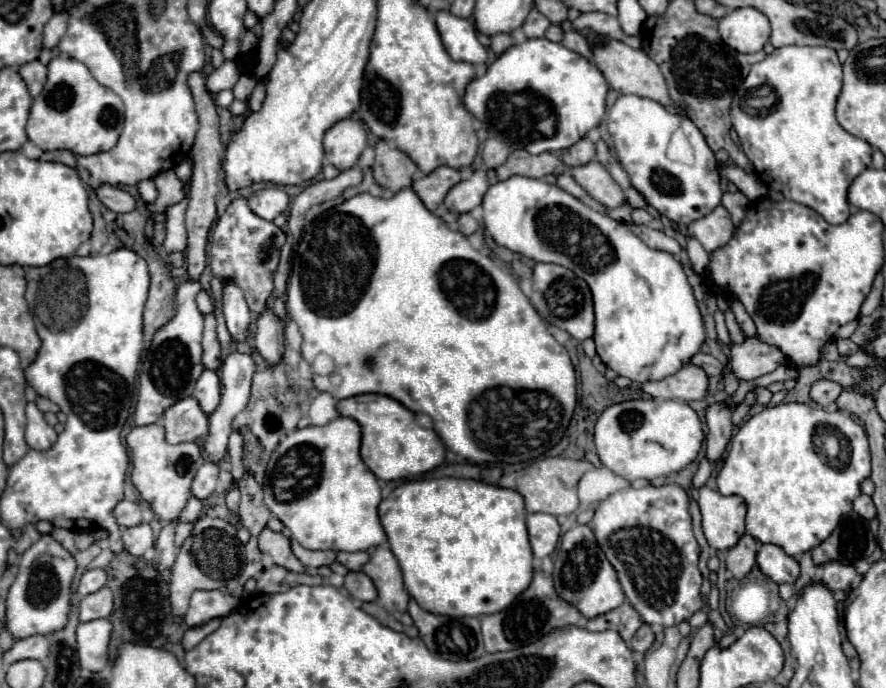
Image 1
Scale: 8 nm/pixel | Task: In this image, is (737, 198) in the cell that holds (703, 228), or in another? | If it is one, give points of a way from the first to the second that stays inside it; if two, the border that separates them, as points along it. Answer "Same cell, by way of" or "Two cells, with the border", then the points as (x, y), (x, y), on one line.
Two cells, with the border (721, 204), (728, 210), (728, 213), (730, 213), (732, 223), (735, 225), (736, 229)

